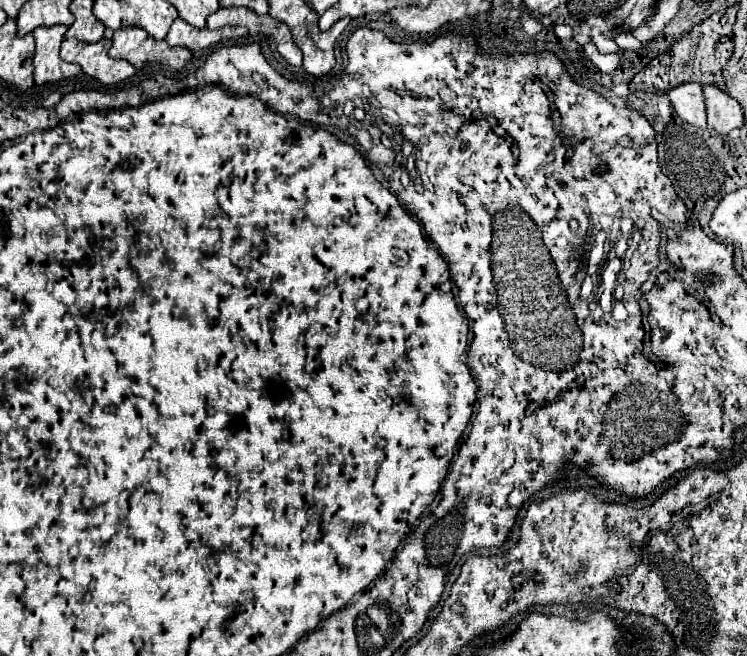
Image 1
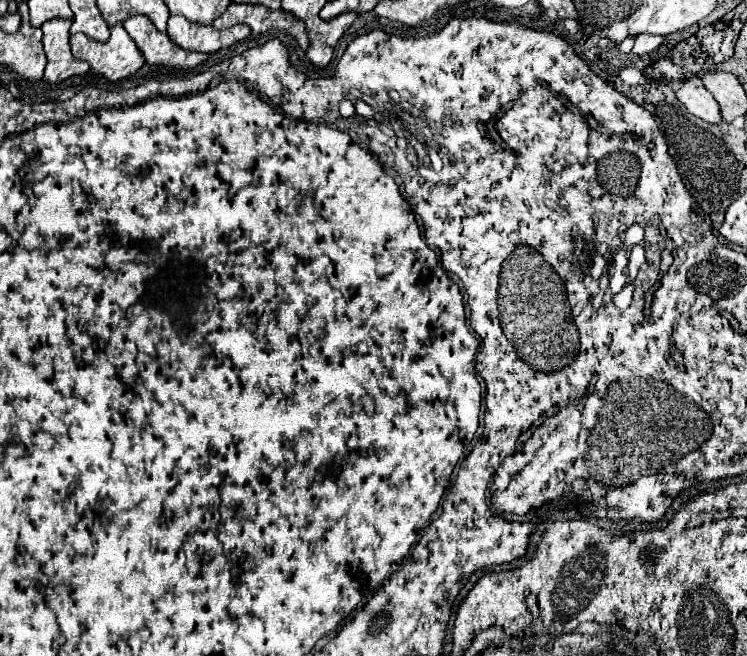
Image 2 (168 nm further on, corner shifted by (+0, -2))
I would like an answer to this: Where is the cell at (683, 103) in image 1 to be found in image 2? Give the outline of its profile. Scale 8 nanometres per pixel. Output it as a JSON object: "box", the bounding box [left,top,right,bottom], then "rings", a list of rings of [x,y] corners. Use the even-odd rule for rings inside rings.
{"box":[676,76,722,124],"rings":[[[698,76],[682,82],[680,90],[676,92],[676,98],[686,106],[686,110],[704,120],[704,122],[710,122],[710,124],[718,124],[722,122],[720,118],[720,110],[718,110],[718,104],[716,100],[712,98],[712,94],[704,88],[702,80]]]}

